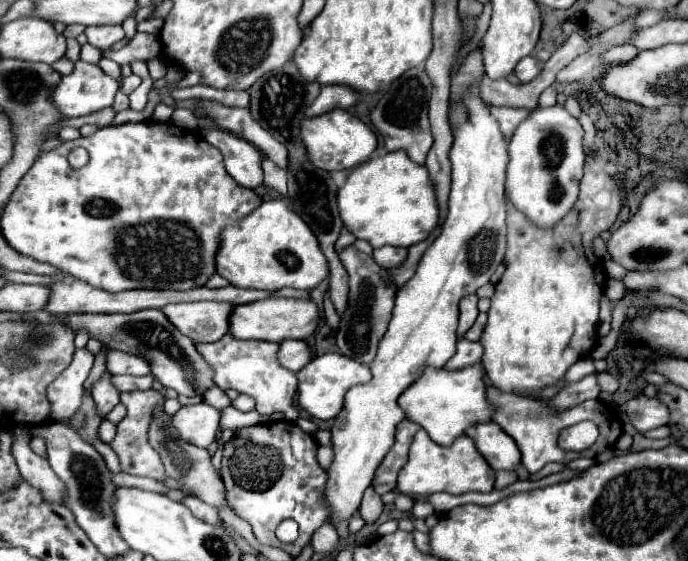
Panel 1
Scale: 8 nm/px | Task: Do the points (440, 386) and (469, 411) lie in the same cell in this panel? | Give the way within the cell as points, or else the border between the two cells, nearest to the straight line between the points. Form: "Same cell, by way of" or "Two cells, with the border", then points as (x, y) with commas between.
Same cell, by way of (456, 399)

